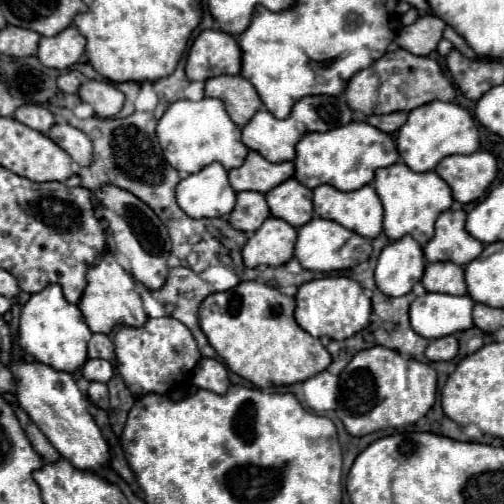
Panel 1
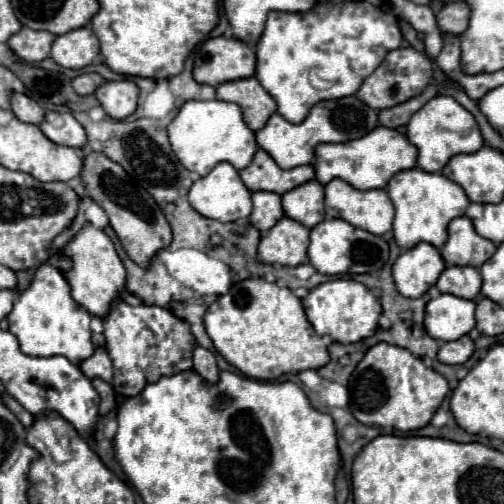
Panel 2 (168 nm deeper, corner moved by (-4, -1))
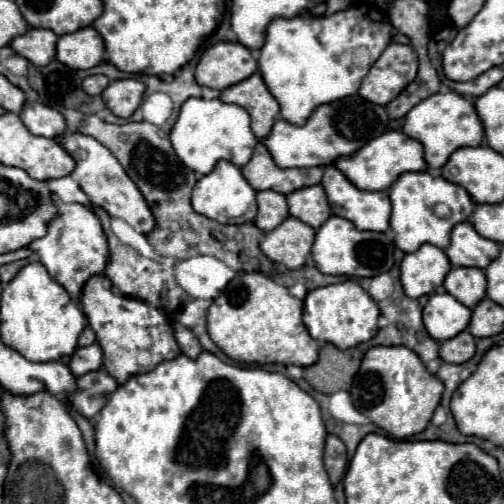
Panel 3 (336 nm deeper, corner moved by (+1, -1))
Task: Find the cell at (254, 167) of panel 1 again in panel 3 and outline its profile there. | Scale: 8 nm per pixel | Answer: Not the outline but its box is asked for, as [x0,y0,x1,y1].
[242,142,322,194]

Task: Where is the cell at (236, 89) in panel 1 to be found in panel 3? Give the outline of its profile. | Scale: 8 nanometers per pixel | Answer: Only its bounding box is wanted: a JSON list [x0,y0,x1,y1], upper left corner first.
[220,72,280,140]

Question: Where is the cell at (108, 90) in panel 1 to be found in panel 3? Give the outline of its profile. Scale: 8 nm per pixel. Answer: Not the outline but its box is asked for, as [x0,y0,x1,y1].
[102,78,146,118]

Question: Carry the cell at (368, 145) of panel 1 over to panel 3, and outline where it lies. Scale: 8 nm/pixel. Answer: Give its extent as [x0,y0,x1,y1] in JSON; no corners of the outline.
[336,130,428,190]

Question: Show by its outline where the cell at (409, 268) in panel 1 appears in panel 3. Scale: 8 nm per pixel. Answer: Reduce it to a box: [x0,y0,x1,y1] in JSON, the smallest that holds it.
[400,244,452,298]

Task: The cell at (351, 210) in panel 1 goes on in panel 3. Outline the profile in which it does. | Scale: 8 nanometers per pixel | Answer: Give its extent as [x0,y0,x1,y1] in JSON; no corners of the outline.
[322,164,390,232]

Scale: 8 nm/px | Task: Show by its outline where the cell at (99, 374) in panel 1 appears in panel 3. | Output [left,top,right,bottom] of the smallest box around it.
[68,344,102,378]

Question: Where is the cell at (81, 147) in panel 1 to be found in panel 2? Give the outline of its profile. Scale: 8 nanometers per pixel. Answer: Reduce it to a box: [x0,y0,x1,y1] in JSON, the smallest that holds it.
[39,112,87,148]

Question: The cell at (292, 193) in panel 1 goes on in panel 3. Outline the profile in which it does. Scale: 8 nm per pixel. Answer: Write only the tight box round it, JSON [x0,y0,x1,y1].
[288,186,330,228]

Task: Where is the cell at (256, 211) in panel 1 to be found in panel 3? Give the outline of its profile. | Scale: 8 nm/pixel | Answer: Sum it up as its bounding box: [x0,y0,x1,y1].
[256,190,288,232]

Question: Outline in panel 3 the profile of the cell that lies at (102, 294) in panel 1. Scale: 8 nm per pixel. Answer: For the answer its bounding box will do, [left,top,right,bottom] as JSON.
[28,194,108,298]

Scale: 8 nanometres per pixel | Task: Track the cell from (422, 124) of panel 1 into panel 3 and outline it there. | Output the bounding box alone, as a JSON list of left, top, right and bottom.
[404,92,484,168]

